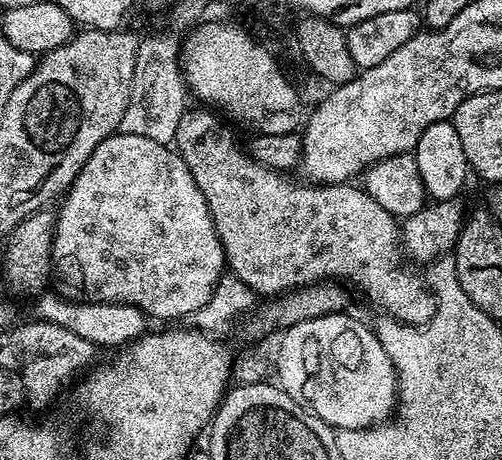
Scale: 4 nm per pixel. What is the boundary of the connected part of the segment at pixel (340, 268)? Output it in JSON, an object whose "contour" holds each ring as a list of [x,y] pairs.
{"contour":[[[193,108],[186,109],[183,120],[179,120],[179,132],[175,132],[175,136],[173,137],[175,149],[181,155],[183,164],[187,164],[187,168],[191,168],[191,176],[195,176],[195,184],[199,184],[199,192],[203,192],[203,200],[207,200],[207,208],[209,209],[211,220],[215,224],[215,232],[223,244],[226,267],[228,267],[235,277],[243,280],[243,284],[247,284],[247,288],[254,295],[273,294],[269,296],[280,296],[288,291],[298,290],[301,286],[310,286],[312,282],[340,280],[350,287],[358,286],[365,293],[366,300],[371,305],[378,306],[381,309],[380,313],[382,315],[395,318],[399,322],[404,322],[406,326],[423,326],[437,315],[437,295],[433,293],[427,282],[425,286],[424,280],[412,270],[412,268],[414,269],[412,265],[409,265],[409,267],[401,263],[401,258],[403,259],[403,247],[401,245],[399,222],[391,212],[387,212],[387,208],[383,208],[383,204],[371,200],[368,192],[357,184],[337,182],[333,186],[323,186],[320,184],[310,184],[305,180],[296,182],[293,176],[290,176],[288,173],[272,170],[263,164],[259,164],[243,149],[242,143],[241,146],[237,143],[236,136],[224,126],[226,123],[212,109],[197,109],[201,110],[193,110]]]}

